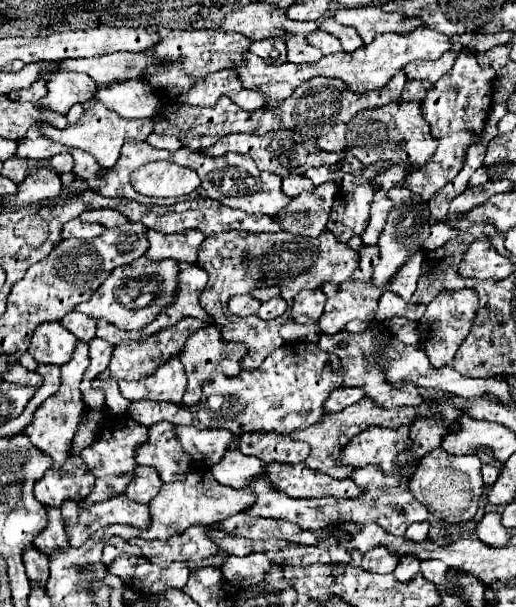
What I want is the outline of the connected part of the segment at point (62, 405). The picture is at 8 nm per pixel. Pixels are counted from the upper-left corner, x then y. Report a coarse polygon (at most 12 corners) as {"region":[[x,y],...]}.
{"region":[[78,342],[62,384],[22,430],[60,470],[84,410],[88,344]]}

